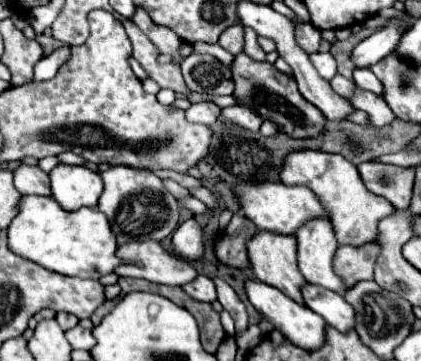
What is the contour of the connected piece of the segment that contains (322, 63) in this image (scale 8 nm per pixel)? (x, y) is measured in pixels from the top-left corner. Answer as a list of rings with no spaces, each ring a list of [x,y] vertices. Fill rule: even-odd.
[[[312,53],[310,61],[322,79],[330,81],[336,75],[336,61],[330,53]]]

